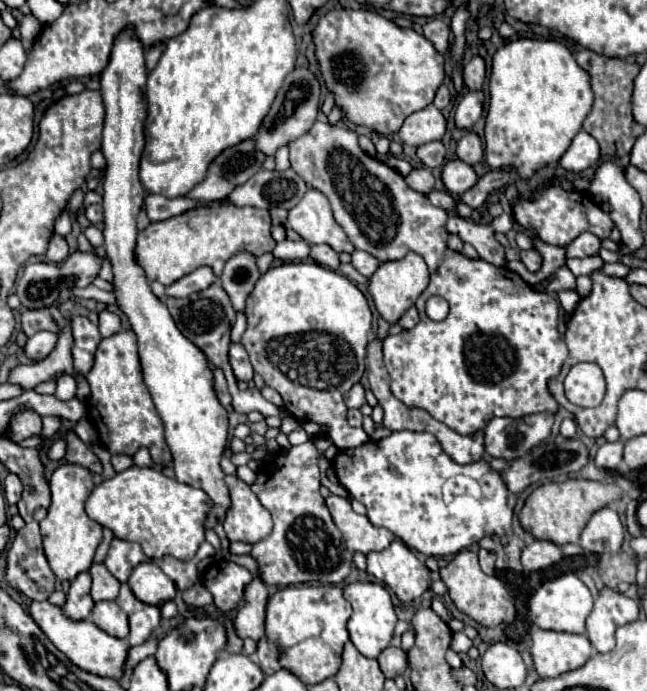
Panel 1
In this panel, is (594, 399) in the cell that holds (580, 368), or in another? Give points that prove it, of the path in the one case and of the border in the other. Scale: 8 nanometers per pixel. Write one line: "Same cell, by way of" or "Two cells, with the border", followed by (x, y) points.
Same cell, by way of (598, 397)

